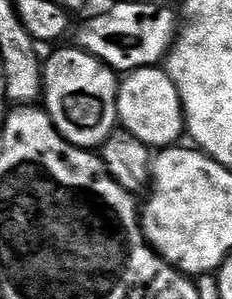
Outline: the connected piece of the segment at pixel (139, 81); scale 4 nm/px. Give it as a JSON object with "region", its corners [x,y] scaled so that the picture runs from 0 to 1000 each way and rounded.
{"region":[[[612,221],[603,234],[560,237],[513,278],[504,361],[526,431],[591,455],[591,468],[608,468],[642,492],[716,495],[759,485],[784,465],[772,458],[793,458],[797,411],[780,321],[716,231]]]}

